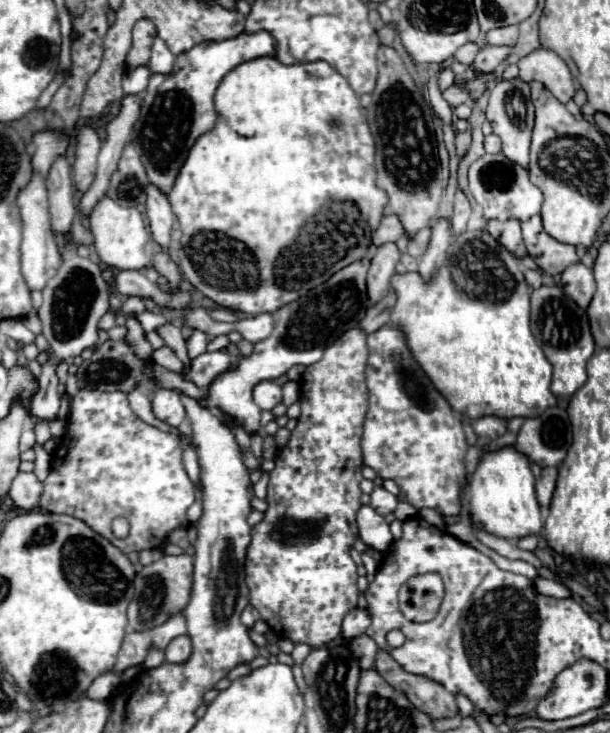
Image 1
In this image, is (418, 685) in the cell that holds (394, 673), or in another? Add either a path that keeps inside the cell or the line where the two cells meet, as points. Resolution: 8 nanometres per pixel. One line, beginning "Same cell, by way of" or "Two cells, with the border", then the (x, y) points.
Same cell, by way of (406, 676)

